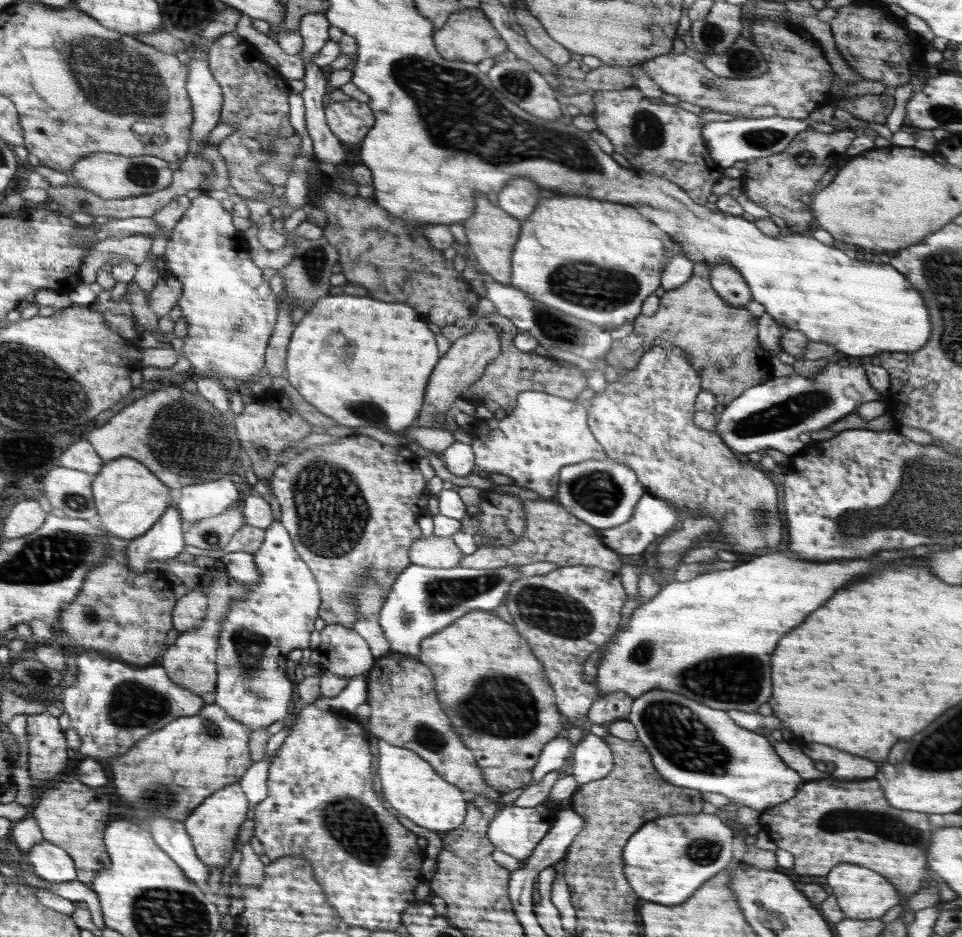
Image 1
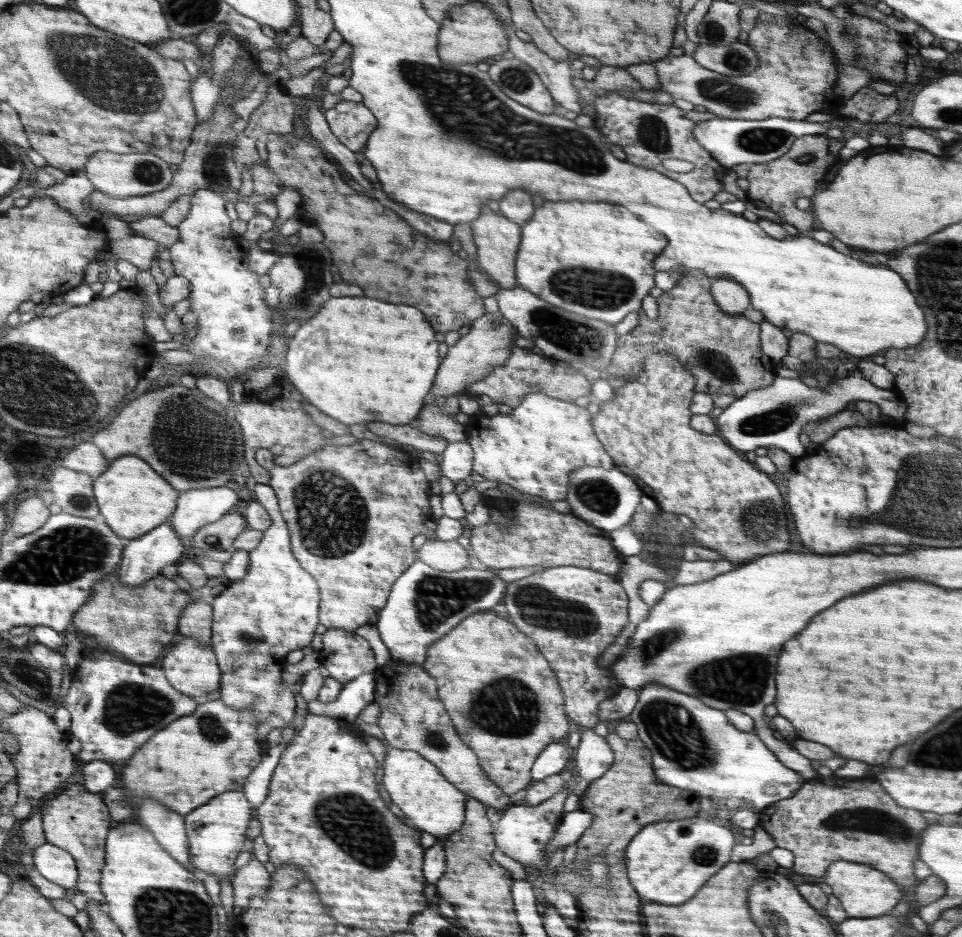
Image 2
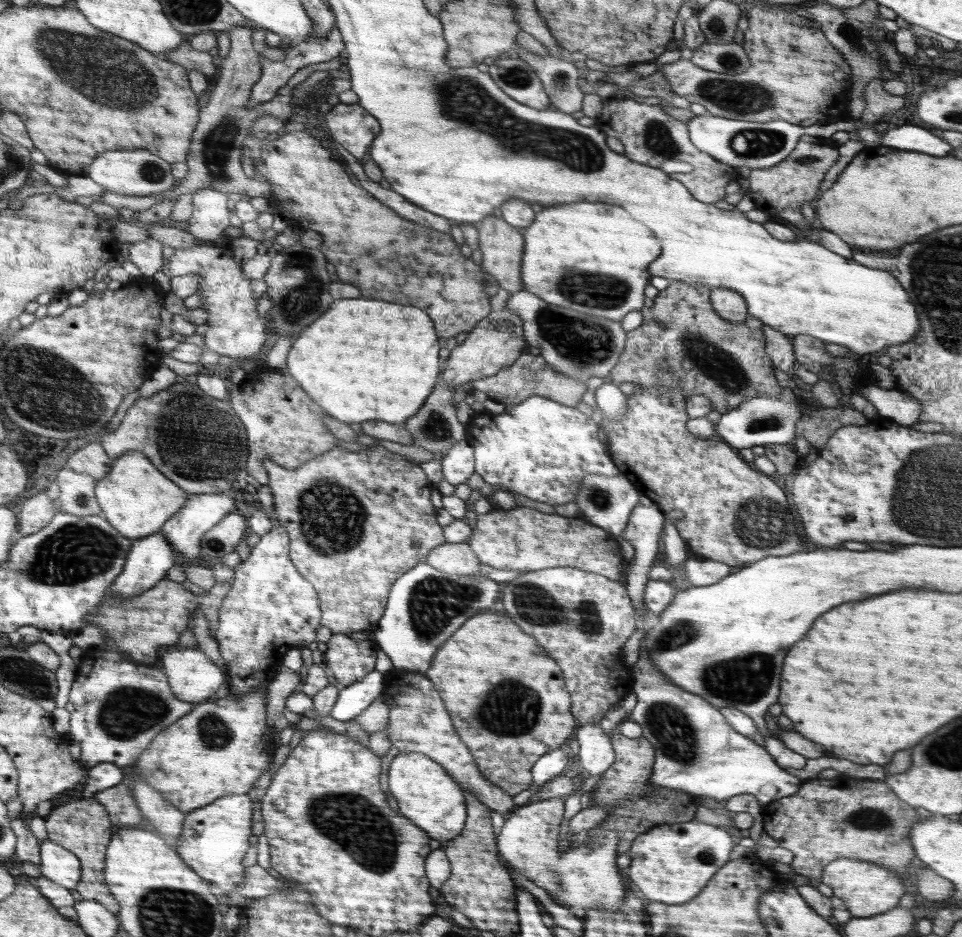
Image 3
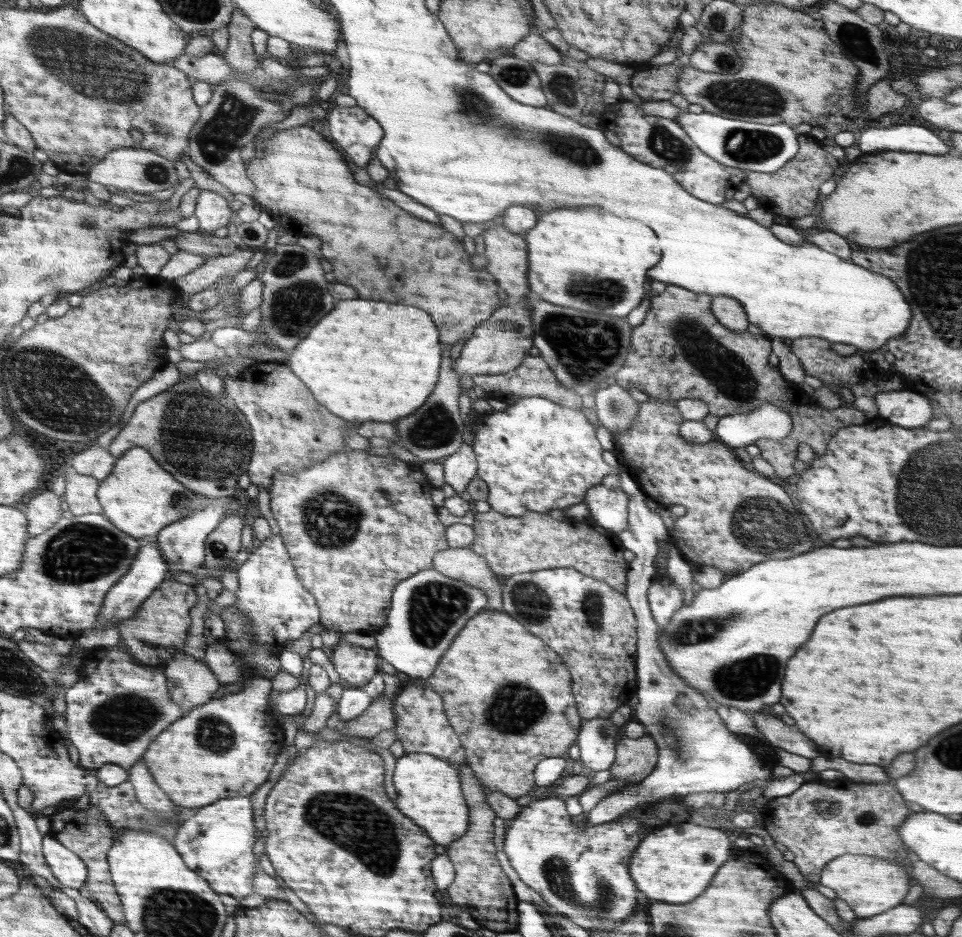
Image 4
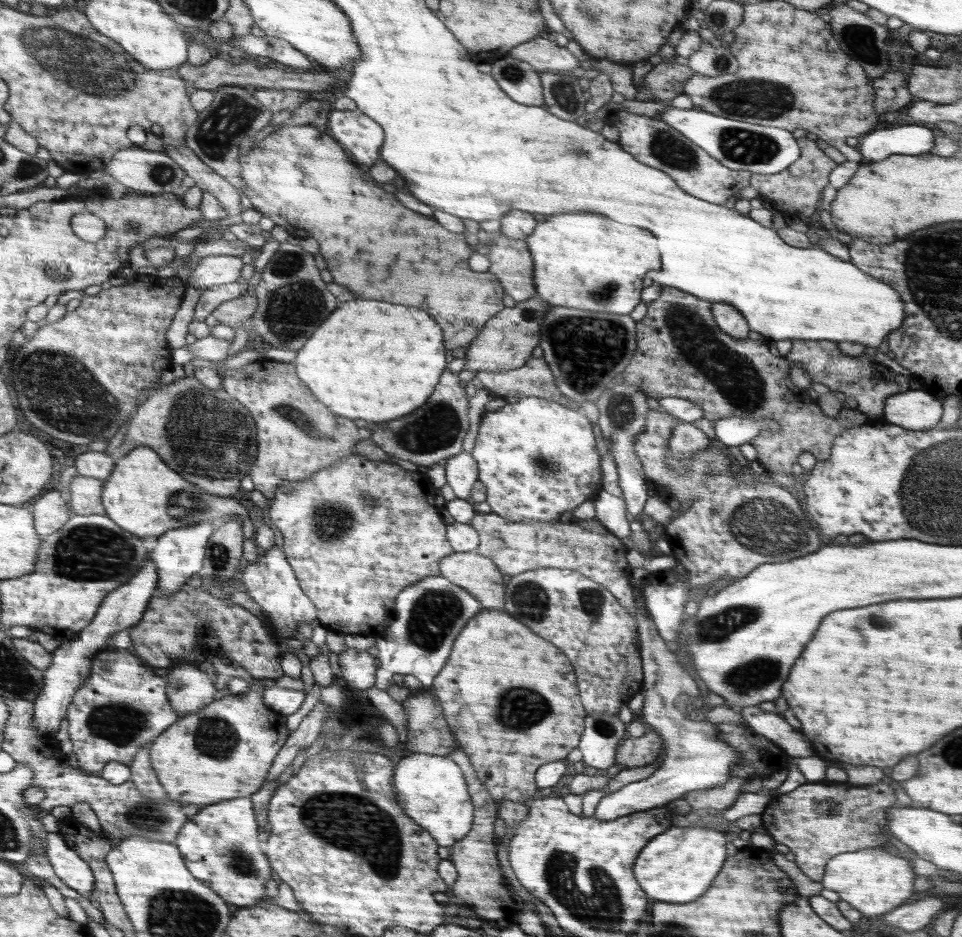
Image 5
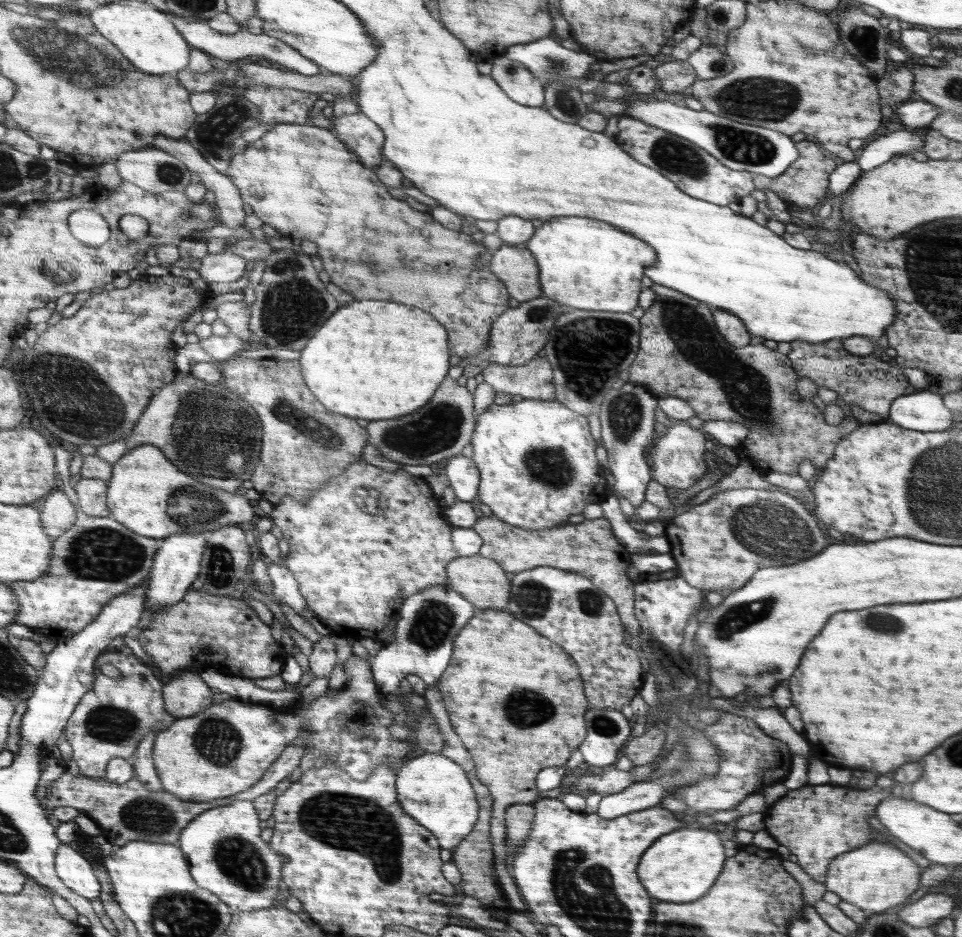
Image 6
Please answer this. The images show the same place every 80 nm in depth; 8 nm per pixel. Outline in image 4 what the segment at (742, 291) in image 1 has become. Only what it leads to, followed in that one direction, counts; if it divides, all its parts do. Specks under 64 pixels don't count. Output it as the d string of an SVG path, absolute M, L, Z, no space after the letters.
M712 295L712 315L718 319L720 325L736 333L745 332L748 329L746 312L740 302L729 296Z

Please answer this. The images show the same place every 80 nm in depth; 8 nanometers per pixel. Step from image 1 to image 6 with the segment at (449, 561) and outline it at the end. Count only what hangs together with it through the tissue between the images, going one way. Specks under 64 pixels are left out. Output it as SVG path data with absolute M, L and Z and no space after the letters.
M459 556L446 567L450 588L471 602L479 610L505 609L510 598L510 575L491 558L483 556Z

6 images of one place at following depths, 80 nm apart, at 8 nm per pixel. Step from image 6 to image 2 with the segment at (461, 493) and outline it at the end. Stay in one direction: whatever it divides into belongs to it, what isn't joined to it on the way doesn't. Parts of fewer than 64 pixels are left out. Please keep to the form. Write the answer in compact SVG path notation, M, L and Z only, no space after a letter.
M468 442L448 443L439 455L441 476L450 478L455 484L465 480L473 470L473 448Z

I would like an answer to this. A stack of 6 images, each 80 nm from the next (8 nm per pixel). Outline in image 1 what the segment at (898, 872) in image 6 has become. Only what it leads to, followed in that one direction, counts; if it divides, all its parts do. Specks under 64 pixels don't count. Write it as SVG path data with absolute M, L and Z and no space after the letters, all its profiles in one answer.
M838 863L827 874L826 884L832 888L840 910L848 918L860 918L860 920L881 918L890 908L899 904L901 899L895 886L890 884L881 874L854 863Z

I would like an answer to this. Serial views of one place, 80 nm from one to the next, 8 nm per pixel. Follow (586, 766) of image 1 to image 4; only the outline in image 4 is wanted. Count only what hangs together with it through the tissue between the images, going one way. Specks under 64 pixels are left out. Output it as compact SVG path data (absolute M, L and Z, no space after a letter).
M593 718L581 724L576 744L580 751L580 760L591 768L592 774L608 770L615 759L615 746L623 728L613 725L610 718Z

